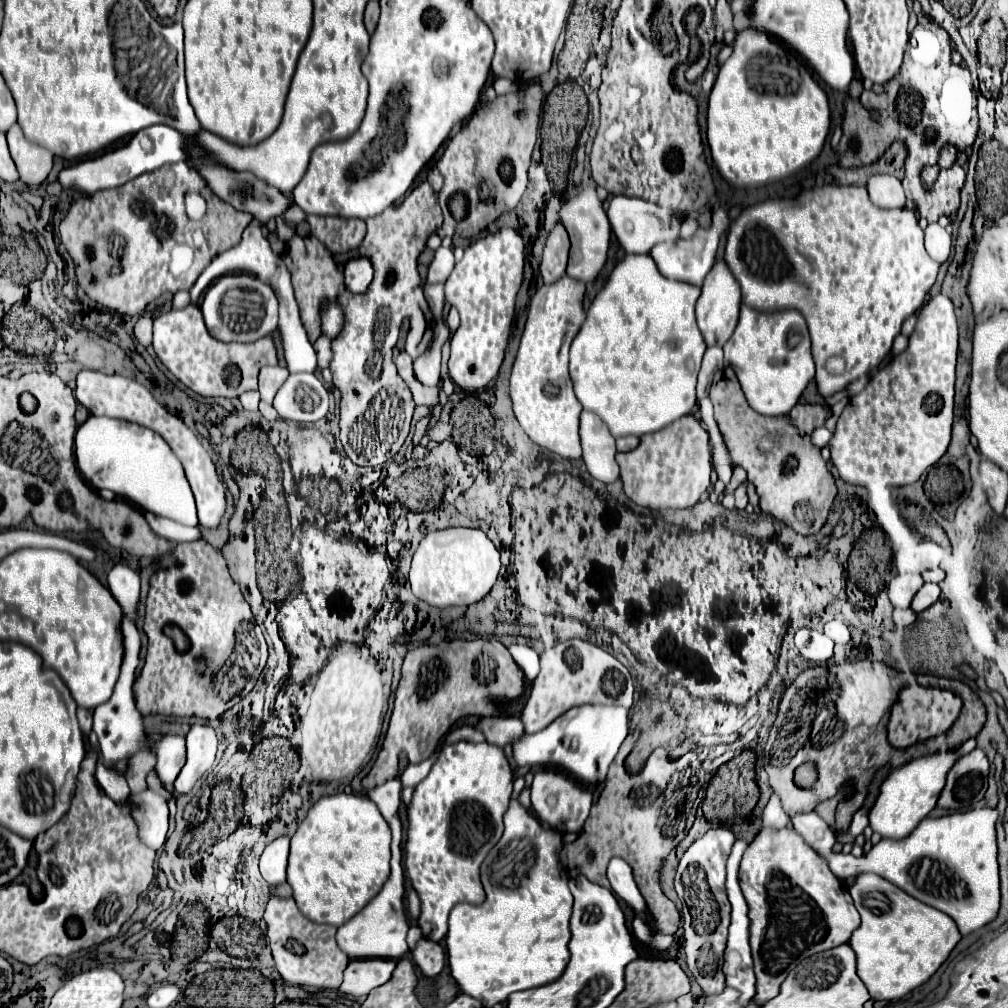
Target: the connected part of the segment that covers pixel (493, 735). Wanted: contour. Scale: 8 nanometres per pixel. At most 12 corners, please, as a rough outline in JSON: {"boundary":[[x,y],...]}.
{"boundary":[[515,716],[483,718],[485,740],[513,746],[525,734]]}

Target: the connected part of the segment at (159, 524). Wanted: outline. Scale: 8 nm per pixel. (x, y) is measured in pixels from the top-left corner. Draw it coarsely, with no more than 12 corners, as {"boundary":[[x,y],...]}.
{"boundary":[[147,516],[153,530],[169,540],[201,540],[197,528]]}

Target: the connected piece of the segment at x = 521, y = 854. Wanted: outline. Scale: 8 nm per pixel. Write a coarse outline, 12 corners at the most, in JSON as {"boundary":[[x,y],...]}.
{"boundary":[[521,806],[457,904],[451,976],[485,1006],[557,980],[573,896],[561,834]]}

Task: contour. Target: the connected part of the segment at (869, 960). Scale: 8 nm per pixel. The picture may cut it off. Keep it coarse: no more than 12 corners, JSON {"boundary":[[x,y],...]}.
{"boundary":[[877,874],[849,892],[849,946],[873,1000],[927,982],[961,940],[951,916]]}

